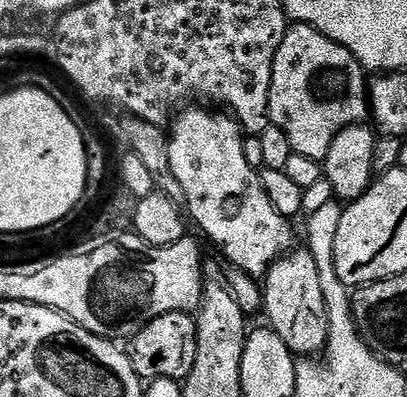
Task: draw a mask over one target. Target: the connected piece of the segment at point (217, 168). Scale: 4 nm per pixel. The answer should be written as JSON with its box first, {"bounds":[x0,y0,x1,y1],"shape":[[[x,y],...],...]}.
{"bounds":[168,106,292,278],"shape":[[[187,106],[174,117],[169,128],[168,142],[169,161],[174,177],[181,182],[187,199],[186,209],[191,210],[195,224],[223,251],[223,256],[234,269],[244,272],[247,276],[263,278],[267,269],[280,256],[292,251],[291,224],[286,216],[273,210],[273,202],[269,202],[269,194],[265,194],[265,186],[261,186],[259,172],[245,162],[243,142],[244,133],[239,127],[239,121],[230,115],[218,116],[218,111],[208,110],[203,106]]]}

